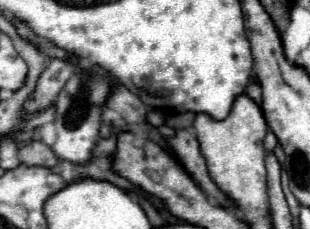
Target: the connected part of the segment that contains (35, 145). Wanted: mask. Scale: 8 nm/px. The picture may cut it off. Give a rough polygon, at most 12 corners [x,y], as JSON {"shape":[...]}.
{"shape":[[32,140],[18,150],[24,166],[56,166],[52,148]]}

